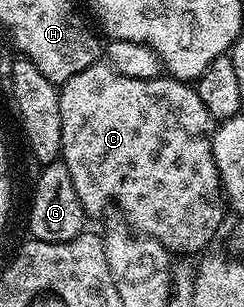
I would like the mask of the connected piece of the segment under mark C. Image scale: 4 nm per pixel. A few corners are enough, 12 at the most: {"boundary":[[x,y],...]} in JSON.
{"boundary":[[106,61],[62,83],[84,215],[195,254],[223,222],[194,85]]}

